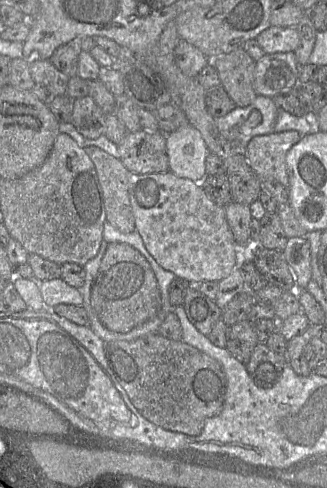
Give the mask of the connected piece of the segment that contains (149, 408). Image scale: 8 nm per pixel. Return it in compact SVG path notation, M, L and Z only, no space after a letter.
M153 333L129 341L104 341L104 351L114 378L125 390L133 406L155 425L174 432L197 435L205 422L222 407L226 390L226 376L222 366L209 355L182 340L171 340Z

